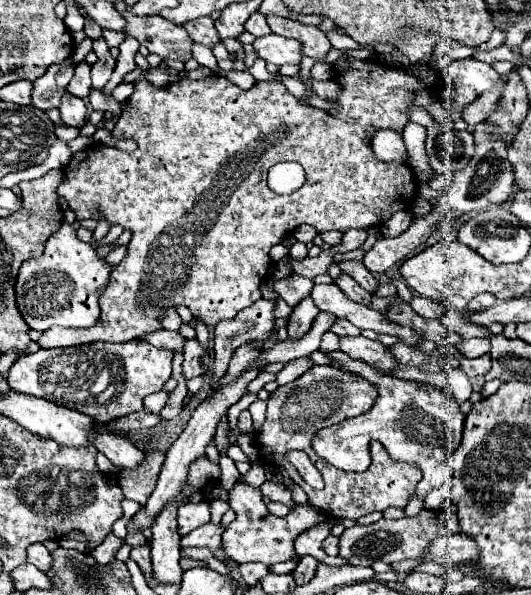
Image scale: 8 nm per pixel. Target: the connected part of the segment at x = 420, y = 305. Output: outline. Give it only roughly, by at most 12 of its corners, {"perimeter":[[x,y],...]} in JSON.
{"perimeter":[[413,296],[409,306],[423,318],[439,318],[443,306]]}

